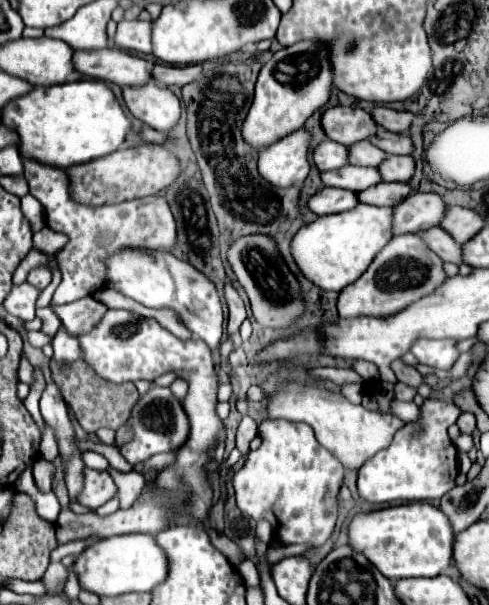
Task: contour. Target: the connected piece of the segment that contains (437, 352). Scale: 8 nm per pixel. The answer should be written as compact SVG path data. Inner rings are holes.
M418 339L412 343L410 353L418 359L418 363L434 369L450 369L460 357L456 339Z

